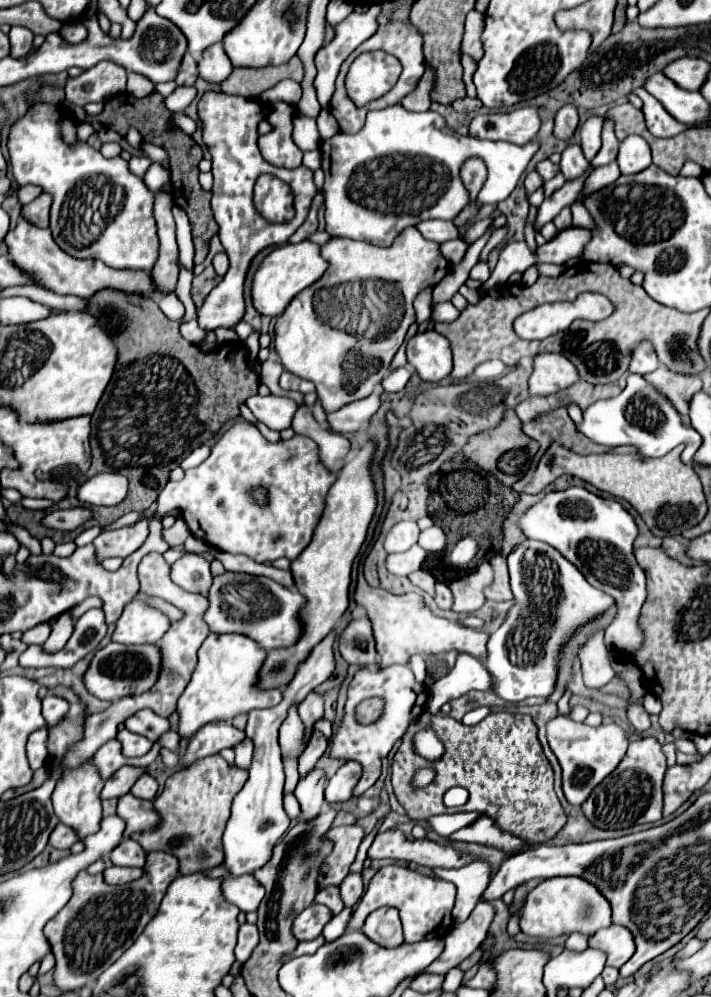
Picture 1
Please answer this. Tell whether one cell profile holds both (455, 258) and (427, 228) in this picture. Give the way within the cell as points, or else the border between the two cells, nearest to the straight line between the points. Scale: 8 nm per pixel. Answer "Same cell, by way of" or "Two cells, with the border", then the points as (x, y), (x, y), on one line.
Two cells, with the border (440, 245), (443, 242), (455, 240), (455, 238), (460, 238), (461, 236)

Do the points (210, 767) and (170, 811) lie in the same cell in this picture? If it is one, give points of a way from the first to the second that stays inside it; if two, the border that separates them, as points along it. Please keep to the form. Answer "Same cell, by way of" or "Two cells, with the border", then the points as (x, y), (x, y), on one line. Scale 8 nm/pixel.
Same cell, by way of (198, 773), (188, 807)

